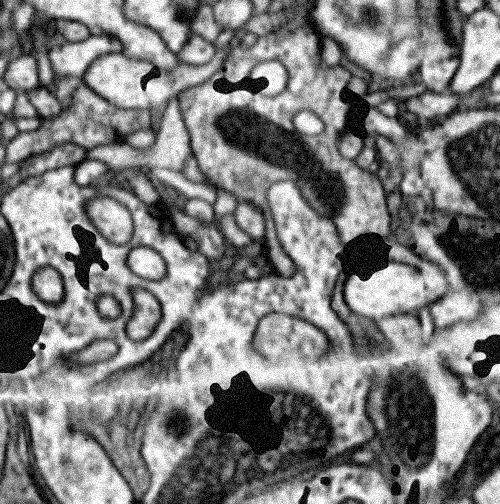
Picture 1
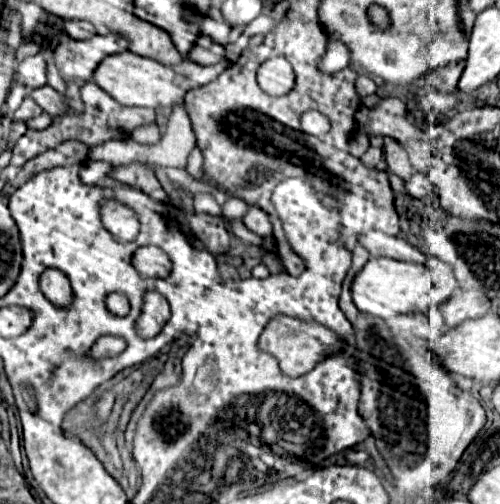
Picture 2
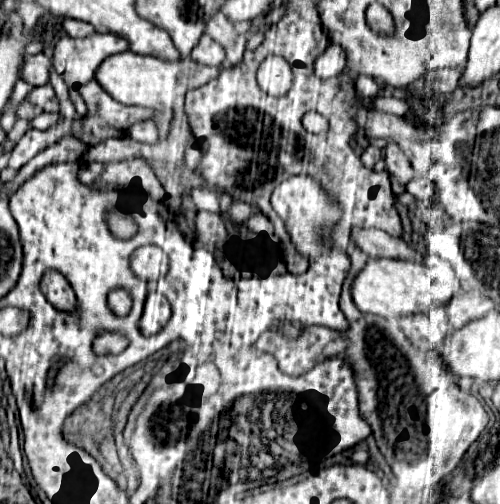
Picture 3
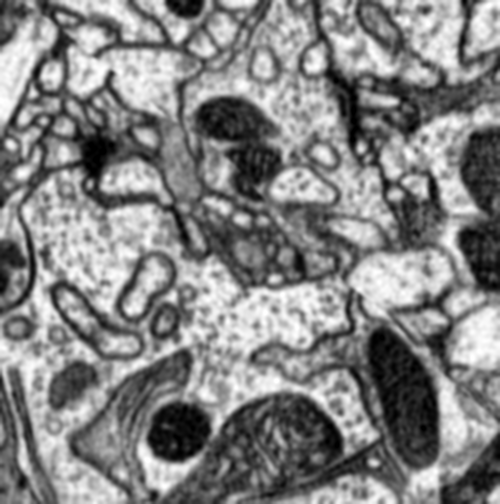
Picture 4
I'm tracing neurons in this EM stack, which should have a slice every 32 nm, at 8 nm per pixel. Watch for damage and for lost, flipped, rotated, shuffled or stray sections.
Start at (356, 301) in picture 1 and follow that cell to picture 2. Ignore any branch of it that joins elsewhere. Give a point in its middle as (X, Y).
(386, 288)

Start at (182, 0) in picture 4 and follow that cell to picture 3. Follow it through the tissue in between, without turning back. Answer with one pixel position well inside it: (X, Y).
(183, 10)

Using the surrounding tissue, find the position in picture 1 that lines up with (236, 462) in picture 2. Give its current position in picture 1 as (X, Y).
(243, 461)

